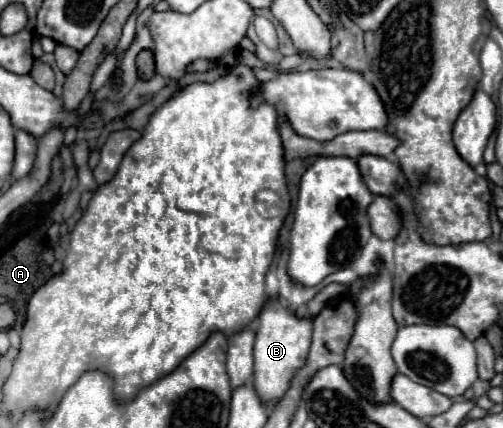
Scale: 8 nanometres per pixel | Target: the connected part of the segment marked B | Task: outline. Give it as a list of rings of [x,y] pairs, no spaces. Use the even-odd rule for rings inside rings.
[[[277,299],[267,301],[259,317],[261,317],[261,323],[255,337],[253,389],[267,407],[273,407],[287,393],[291,379],[307,361],[313,323],[311,319],[297,319],[297,315],[291,313],[287,307],[283,307]]]

